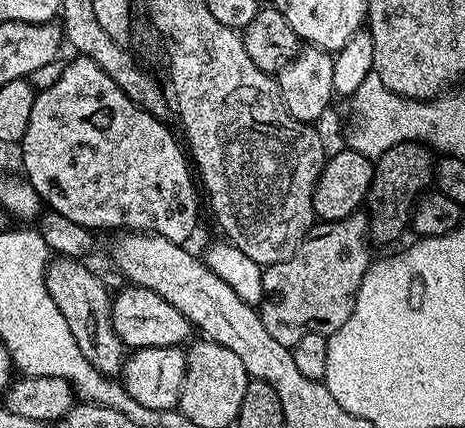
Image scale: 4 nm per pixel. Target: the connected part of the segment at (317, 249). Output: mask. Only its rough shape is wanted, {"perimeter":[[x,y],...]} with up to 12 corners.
{"perimeter":[[369,215],[317,221],[263,267],[258,309],[291,348],[350,320]]}

